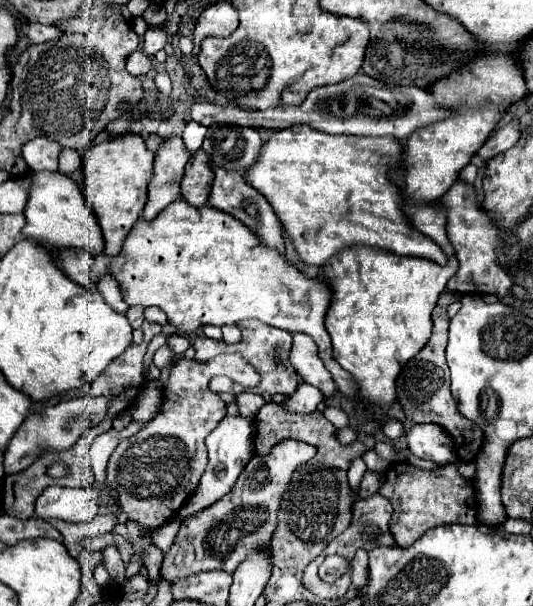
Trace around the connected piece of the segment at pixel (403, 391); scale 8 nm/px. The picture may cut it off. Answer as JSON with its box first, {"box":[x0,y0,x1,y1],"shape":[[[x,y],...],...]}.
{"box":[397,307,483,461],"shape":[[[435,307],[433,309],[433,333],[427,345],[403,365],[397,377],[397,403],[403,407],[403,413],[407,415],[407,419],[411,419],[413,423],[437,423],[439,427],[443,427],[453,439],[457,457],[461,461],[473,461],[483,445],[483,431],[475,423],[459,415],[457,403],[451,397],[449,367],[445,361],[447,327],[449,327],[447,307]]]}

